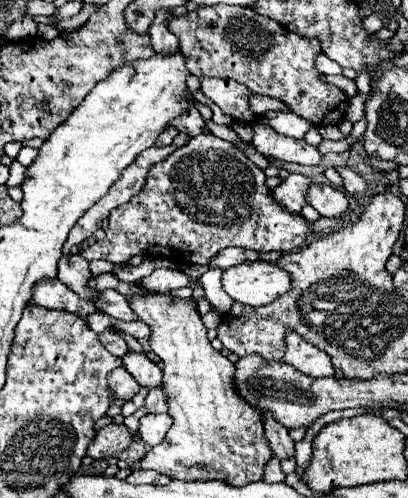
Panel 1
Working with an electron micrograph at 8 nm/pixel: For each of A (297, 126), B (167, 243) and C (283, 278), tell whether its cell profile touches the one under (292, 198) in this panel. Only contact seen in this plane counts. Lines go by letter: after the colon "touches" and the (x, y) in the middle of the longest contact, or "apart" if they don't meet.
A: apart
B: touches (282, 207)
C: apart

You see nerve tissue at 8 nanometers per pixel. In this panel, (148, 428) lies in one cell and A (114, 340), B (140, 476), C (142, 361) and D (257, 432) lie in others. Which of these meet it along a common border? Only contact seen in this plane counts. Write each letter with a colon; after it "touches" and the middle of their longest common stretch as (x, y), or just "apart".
A: apart
B: apart
C: apart
D: touches (168, 429)

